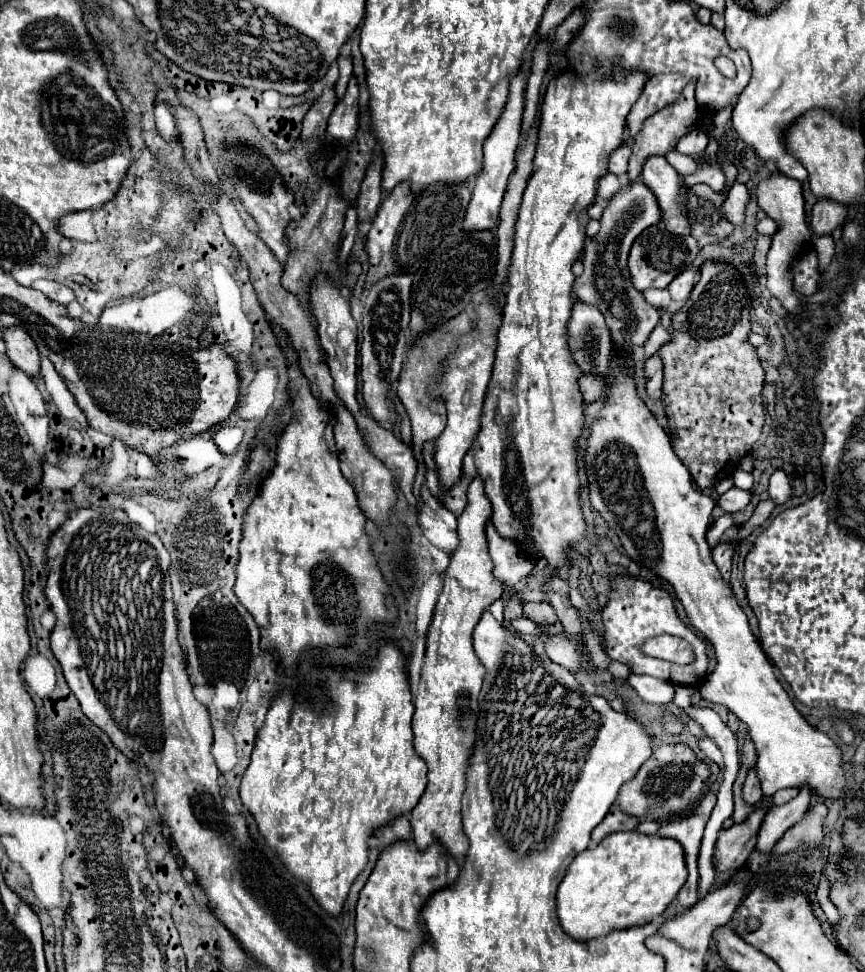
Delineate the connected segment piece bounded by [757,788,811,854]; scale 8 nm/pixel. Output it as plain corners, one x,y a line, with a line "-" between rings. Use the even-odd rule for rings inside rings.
803,788
803,790
799,790
797,798
793,798
789,804
775,806
773,810
769,810
767,816
763,818
763,824
759,830
757,850
769,854
773,844
785,834
785,830
791,828
793,824
797,824
799,820
803,820
809,806
811,806
811,792
807,788

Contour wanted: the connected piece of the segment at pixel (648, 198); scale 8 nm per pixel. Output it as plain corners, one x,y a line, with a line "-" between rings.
629,182
621,188
619,194
607,204
601,218
601,232
595,238
587,238
583,252
585,272
575,280
575,296
591,306
597,306
605,316
607,328
611,332
611,344
617,358
629,358
637,346
643,346
653,328
659,322
659,310
645,302
643,294
635,290
627,270
627,256
633,246
633,240
649,226
661,220
659,206
649,188
641,182

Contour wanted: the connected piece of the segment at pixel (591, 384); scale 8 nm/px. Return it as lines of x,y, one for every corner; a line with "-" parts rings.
583,374
579,378
579,386
581,386
583,398
585,398
587,404
601,400
605,396
607,388
609,388
607,380
603,376
599,376
599,374

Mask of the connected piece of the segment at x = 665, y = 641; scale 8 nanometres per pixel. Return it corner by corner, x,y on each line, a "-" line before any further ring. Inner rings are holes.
655,636
649,638
641,650
654,658
661,658
678,664
690,664
693,662
693,650
691,646
675,636

